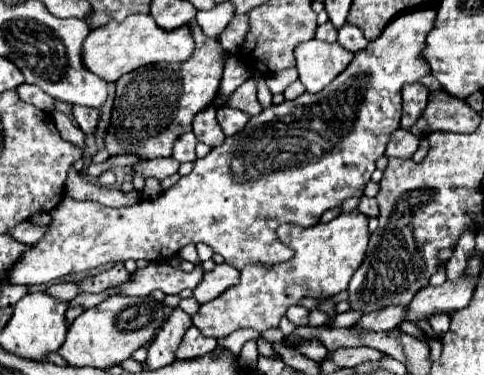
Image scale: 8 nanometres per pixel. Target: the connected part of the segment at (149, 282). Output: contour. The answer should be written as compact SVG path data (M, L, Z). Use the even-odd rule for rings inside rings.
M152 261L146 269L138 269L132 275L132 281L118 285L120 295L150 295L154 289L164 291L166 295L178 295L182 289L194 289L204 277L204 269L200 265L194 267L194 271L184 273L180 269L174 269L166 261Z

